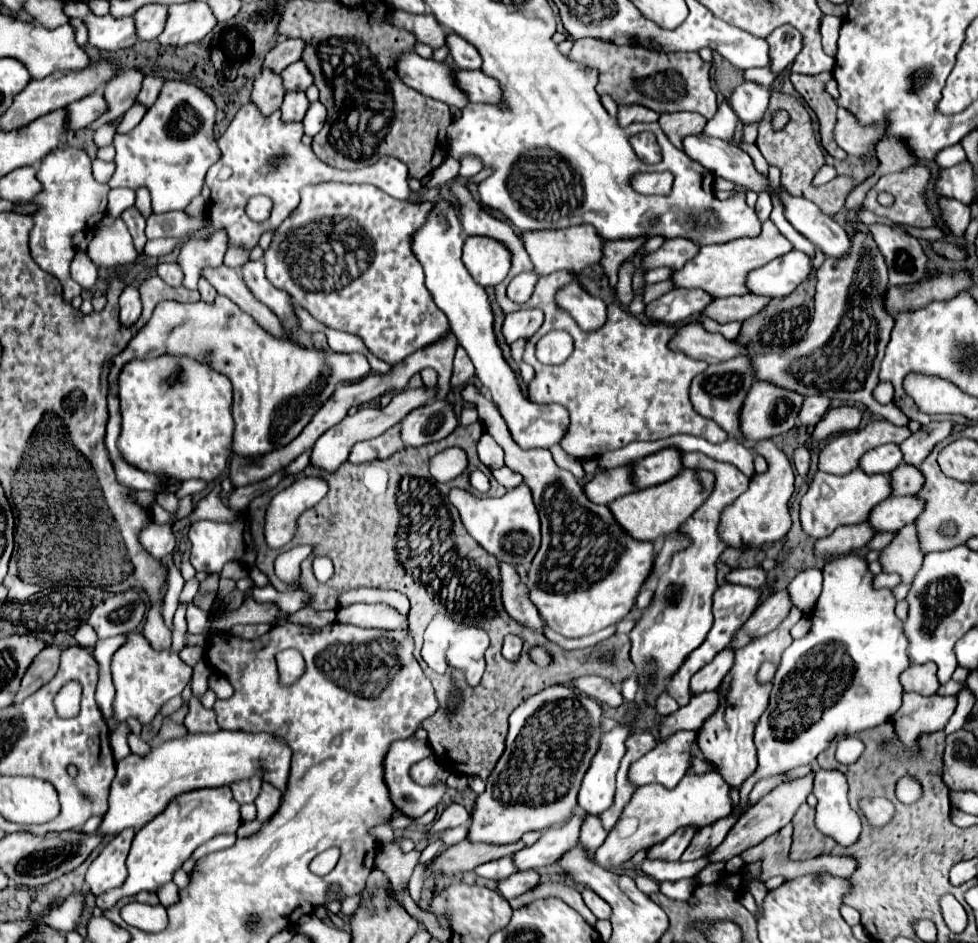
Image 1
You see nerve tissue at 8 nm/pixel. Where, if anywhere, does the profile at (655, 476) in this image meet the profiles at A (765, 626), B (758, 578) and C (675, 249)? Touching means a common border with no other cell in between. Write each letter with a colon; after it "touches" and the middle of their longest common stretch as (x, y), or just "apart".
A: apart
B: apart
C: apart

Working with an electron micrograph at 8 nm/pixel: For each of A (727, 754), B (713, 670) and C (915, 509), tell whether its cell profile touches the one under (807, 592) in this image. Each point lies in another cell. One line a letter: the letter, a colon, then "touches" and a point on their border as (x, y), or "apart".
A: touches (799, 610)
B: apart
C: apart

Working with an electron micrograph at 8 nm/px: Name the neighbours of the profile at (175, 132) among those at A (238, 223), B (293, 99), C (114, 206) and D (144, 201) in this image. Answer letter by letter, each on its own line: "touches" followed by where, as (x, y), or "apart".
A: touches (215, 162)
B: apart
C: touches (126, 187)
D: touches (149, 195)

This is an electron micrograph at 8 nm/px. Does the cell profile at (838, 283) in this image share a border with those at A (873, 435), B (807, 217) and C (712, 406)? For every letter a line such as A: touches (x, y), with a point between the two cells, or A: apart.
A: touches (892, 422)
B: touches (846, 253)
C: touches (753, 366)

